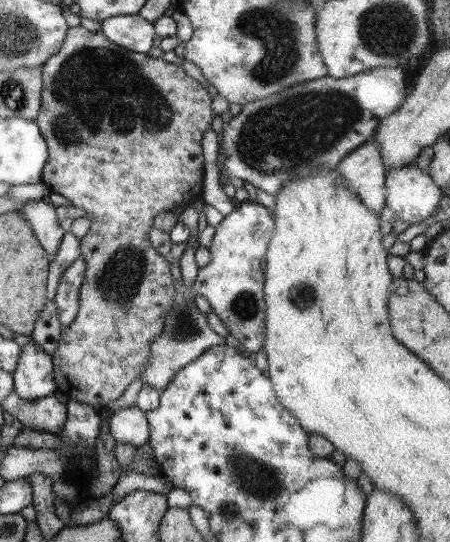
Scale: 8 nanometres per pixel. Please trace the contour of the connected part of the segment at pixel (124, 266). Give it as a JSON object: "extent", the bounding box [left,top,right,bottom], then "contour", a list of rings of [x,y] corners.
{"extent":[36,26,216,410],"contour":[[[83,26],[71,27],[66,32],[65,40],[61,48],[49,57],[49,60],[42,66],[43,90],[41,96],[41,111],[36,119],[45,144],[49,149],[49,157],[45,162],[42,173],[42,182],[44,182],[51,192],[57,192],[65,196],[73,206],[81,208],[87,212],[87,216],[92,220],[91,230],[80,239],[80,256],[85,260],[85,280],[80,288],[79,310],[75,320],[62,328],[61,338],[57,343],[55,352],[52,354],[53,380],[57,386],[57,394],[68,399],[85,402],[89,406],[98,410],[105,408],[111,400],[117,400],[129,384],[139,379],[141,371],[150,359],[151,343],[162,333],[164,327],[164,318],[168,315],[168,310],[174,304],[174,280],[169,271],[168,258],[157,253],[155,247],[149,242],[147,231],[153,226],[153,218],[157,214],[165,211],[173,211],[175,208],[182,206],[191,206],[192,202],[202,198],[203,180],[204,180],[204,155],[202,151],[203,135],[216,116],[211,109],[212,98],[207,92],[206,87],[199,81],[187,75],[182,65],[169,63],[163,58],[154,58],[148,54],[133,52],[124,49],[108,40],[103,33],[89,32]]]}

